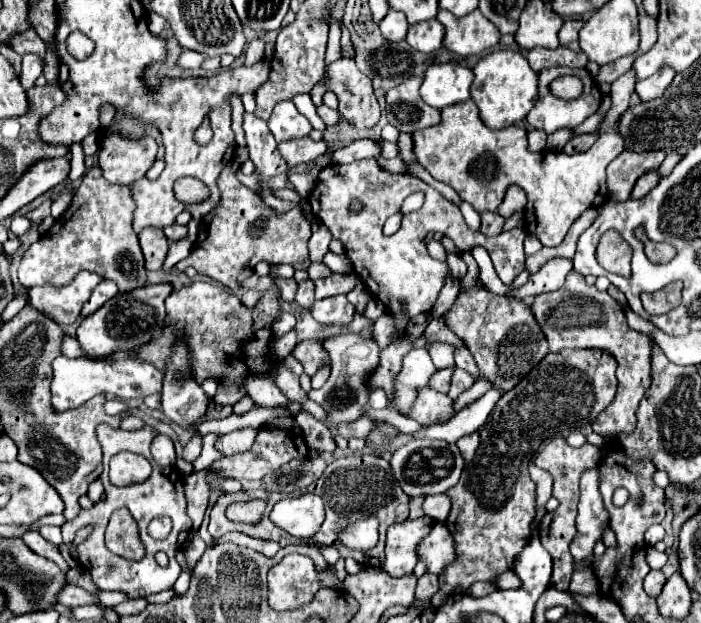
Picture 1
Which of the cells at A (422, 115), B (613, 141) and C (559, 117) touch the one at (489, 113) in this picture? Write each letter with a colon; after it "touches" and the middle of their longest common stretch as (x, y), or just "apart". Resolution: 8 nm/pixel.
A: apart
B: touches (483, 121)
C: touches (536, 98)

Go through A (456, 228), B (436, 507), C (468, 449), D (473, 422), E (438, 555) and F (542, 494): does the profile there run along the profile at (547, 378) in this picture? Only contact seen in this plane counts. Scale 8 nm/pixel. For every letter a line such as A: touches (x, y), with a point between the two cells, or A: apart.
A: apart
B: touches (450, 505)
C: touches (477, 447)
D: touches (486, 419)
E: touches (453, 546)
F: touches (534, 483)

